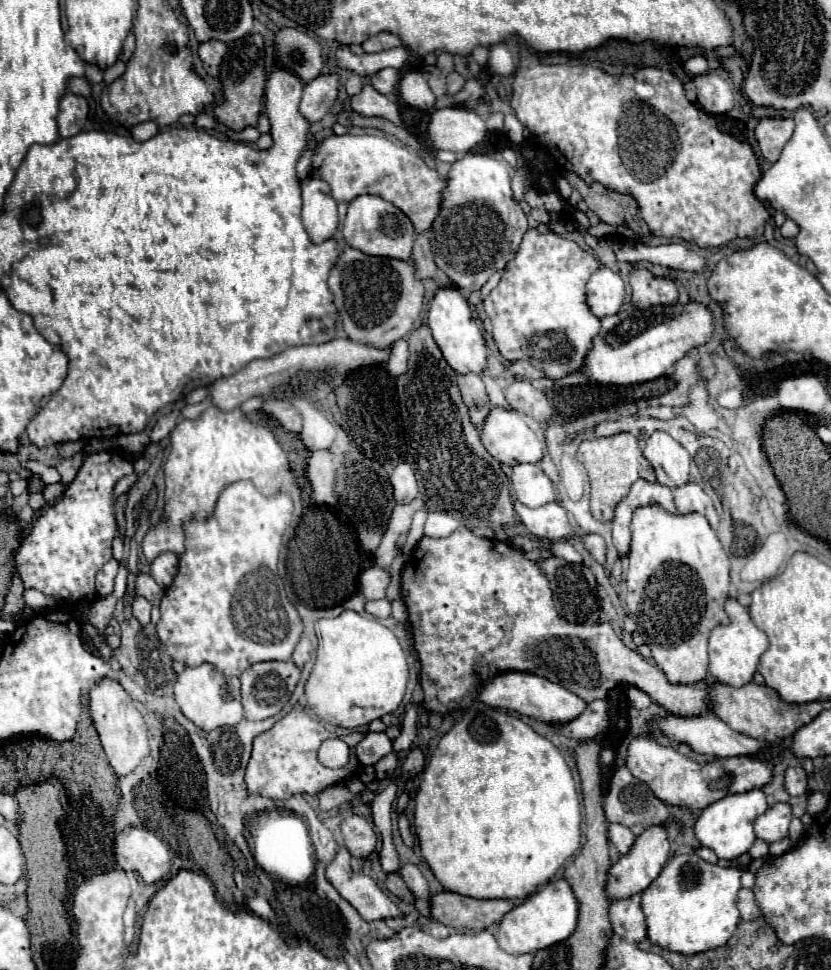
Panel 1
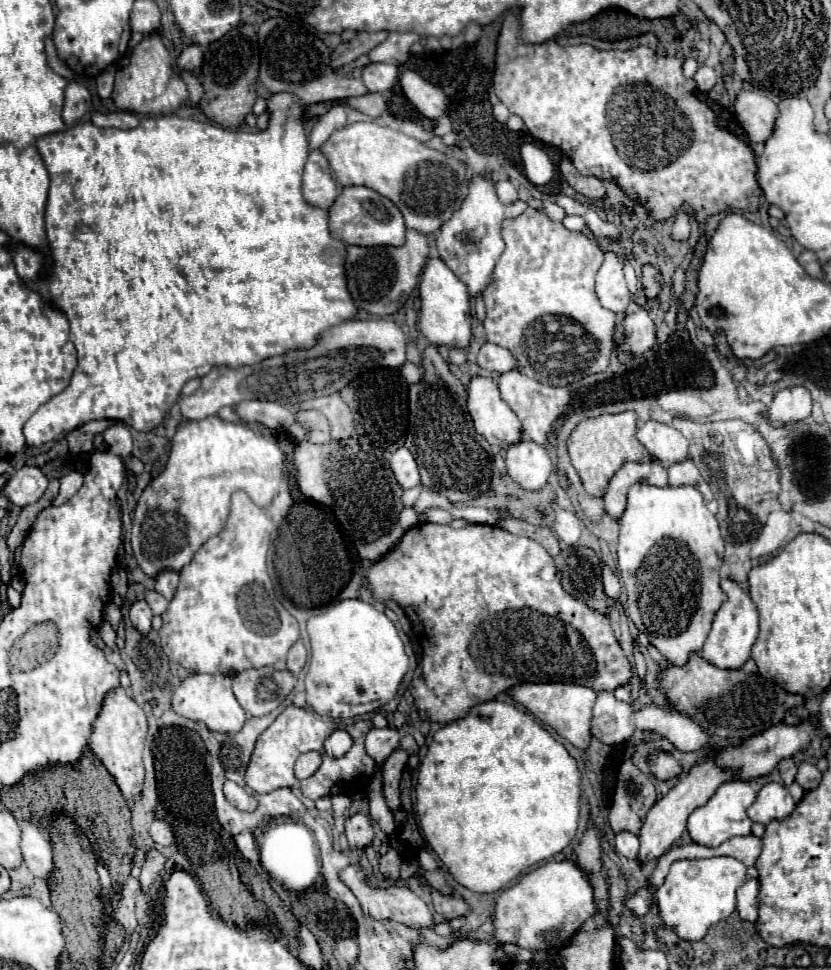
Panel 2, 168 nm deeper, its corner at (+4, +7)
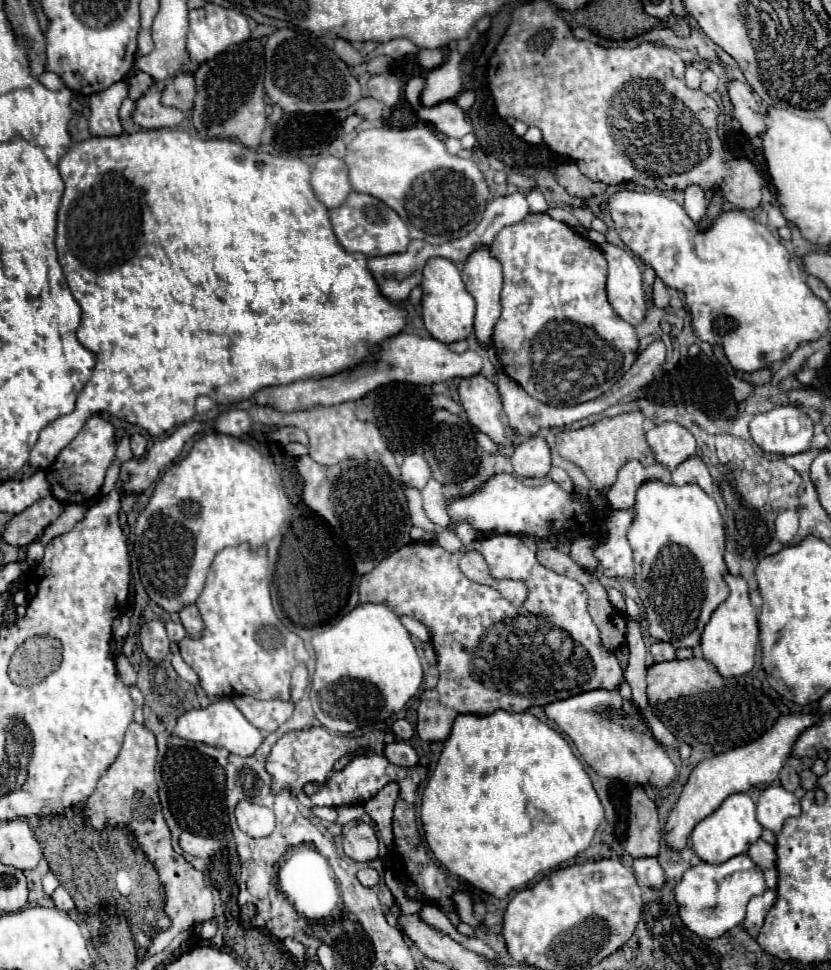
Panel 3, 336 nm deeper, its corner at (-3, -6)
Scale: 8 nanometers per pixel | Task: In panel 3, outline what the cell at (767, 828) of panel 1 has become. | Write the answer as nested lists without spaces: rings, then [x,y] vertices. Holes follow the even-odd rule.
[[[771,785],[761,793],[757,803],[757,821],[761,823],[763,829],[779,833],[785,819],[799,815],[801,815],[801,805],[791,791],[779,785]]]

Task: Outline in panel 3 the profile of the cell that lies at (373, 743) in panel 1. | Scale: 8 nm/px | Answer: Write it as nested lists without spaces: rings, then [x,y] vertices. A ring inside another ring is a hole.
[[[401,739],[385,745],[383,753],[385,753],[385,757],[387,757],[391,763],[401,765],[401,767],[413,767],[413,765],[417,765],[417,761],[419,761],[415,749],[413,749],[407,741],[401,741]]]

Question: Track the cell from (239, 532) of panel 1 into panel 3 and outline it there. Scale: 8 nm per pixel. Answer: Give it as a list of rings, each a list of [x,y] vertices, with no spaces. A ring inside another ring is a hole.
[[[241,543],[239,547],[227,547],[223,549],[207,575],[205,589],[197,599],[199,615],[205,623],[205,629],[201,631],[201,637],[195,639],[187,635],[181,643],[181,657],[183,661],[199,675],[199,685],[209,697],[233,697],[233,695],[251,695],[257,699],[289,699],[289,677],[291,671],[299,663],[307,663],[309,653],[303,645],[303,639],[283,627],[279,617],[275,615],[273,603],[271,603],[271,591],[269,591],[269,559],[267,559],[267,547],[253,549],[249,543]]]

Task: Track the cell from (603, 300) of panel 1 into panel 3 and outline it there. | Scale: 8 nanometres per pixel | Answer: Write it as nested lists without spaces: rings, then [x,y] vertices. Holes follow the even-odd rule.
[[[603,243],[601,251],[609,263],[607,299],[613,311],[627,323],[639,325],[645,319],[645,293],[643,273],[635,257],[611,243]]]

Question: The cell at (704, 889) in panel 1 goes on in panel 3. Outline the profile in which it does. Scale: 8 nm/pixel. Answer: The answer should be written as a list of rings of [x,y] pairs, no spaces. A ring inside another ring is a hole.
[[[737,855],[721,865],[699,863],[687,869],[675,887],[675,901],[679,905],[679,917],[689,931],[703,939],[717,939],[745,919],[749,899],[761,895],[765,889],[763,871],[747,855]]]

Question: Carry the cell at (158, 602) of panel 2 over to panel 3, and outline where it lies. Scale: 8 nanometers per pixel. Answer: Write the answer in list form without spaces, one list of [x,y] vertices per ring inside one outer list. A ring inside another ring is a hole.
[[[167,621],[167,623],[165,623],[165,627],[167,627],[167,635],[169,635],[169,639],[171,639],[171,641],[175,641],[175,643],[179,643],[179,641],[181,641],[181,639],[187,635],[181,623]]]

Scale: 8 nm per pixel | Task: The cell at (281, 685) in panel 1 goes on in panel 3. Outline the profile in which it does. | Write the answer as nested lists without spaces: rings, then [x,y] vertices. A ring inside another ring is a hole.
[[[235,695],[233,701],[239,707],[239,711],[263,733],[275,731],[293,715],[295,709],[293,701],[283,701],[283,699],[261,701],[251,695]]]

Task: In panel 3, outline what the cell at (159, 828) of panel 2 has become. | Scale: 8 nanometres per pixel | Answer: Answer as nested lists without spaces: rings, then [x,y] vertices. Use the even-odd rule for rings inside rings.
[[[189,831],[181,833],[179,847],[183,849],[183,853],[189,853],[189,855],[201,857],[201,859],[207,859],[207,857],[211,857],[211,855],[215,855],[215,853],[219,853],[223,849],[223,845],[219,841],[197,837],[197,835],[189,833]]]

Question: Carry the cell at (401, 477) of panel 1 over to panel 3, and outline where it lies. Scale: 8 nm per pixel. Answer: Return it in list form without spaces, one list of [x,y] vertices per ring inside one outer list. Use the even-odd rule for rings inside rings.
[[[407,455],[403,465],[401,465],[401,479],[407,487],[415,487],[415,489],[423,489],[427,485],[431,477],[429,465],[421,455]]]

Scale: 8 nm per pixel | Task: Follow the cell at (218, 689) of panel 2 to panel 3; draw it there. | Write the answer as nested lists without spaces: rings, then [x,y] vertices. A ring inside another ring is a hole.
[[[223,697],[219,701],[209,703],[207,707],[201,709],[191,709],[187,713],[183,713],[173,729],[173,735],[189,739],[189,741],[197,741],[197,743],[207,743],[213,747],[225,747],[227,751],[235,753],[235,755],[253,755],[255,749],[259,747],[259,743],[263,741],[263,735],[257,727],[253,727],[245,715],[235,707],[231,697]]]

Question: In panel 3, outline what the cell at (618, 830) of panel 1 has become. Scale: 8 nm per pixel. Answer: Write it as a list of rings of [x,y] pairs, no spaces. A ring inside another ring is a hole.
[[[639,857],[633,861],[633,871],[635,877],[639,881],[639,885],[647,885],[647,887],[663,887],[665,883],[665,875],[661,865],[657,863],[657,859],[653,857]]]

